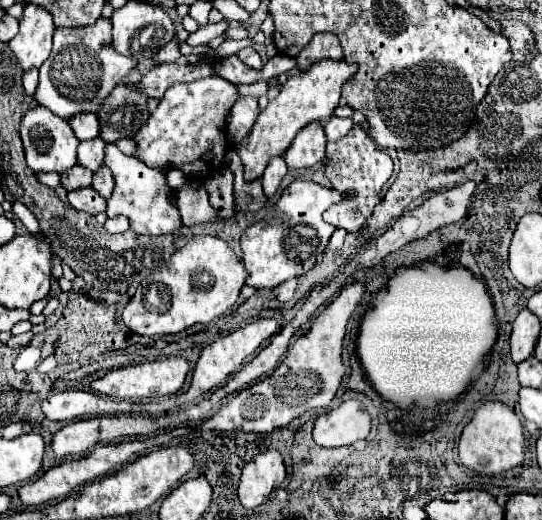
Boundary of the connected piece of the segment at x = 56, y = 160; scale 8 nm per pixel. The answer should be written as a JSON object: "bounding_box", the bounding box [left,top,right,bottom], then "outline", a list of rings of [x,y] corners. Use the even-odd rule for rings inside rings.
{"bounding_box":[20,106,80,174],"outline":[[[36,106],[32,112],[28,112],[20,124],[20,136],[26,150],[26,162],[36,172],[58,172],[64,174],[76,164],[76,148],[80,140],[76,140],[72,128],[68,128],[68,122],[56,114],[52,114],[44,106]]]}

